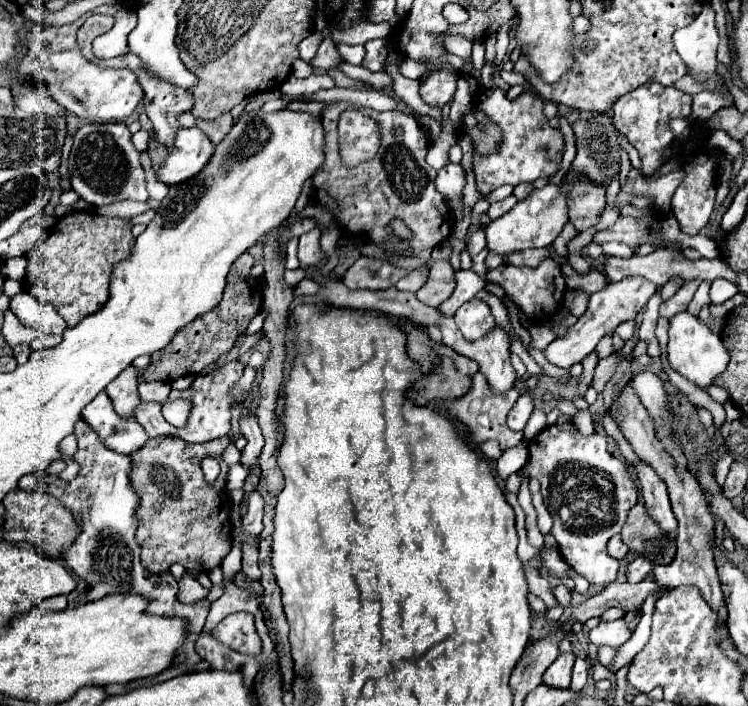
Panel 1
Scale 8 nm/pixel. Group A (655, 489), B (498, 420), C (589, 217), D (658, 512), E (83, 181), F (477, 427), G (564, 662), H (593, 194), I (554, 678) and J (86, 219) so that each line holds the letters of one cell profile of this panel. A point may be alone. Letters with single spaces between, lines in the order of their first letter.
A D
B F
C H
E
G I
J

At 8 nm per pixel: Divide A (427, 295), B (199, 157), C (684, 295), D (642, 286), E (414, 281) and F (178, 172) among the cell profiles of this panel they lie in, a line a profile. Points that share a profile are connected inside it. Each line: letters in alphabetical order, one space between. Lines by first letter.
A
B F
C
D
E

